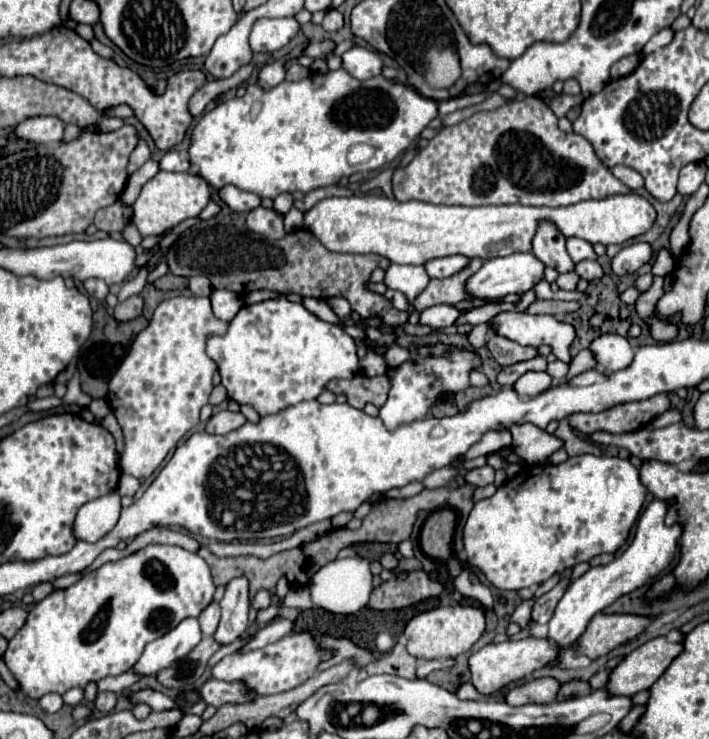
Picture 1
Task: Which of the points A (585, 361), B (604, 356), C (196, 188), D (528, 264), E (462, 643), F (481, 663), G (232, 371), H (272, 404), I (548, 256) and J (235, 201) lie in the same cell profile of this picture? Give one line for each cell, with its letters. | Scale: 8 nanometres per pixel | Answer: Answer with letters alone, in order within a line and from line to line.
A
B
C
D
E
F
G H
I
J

